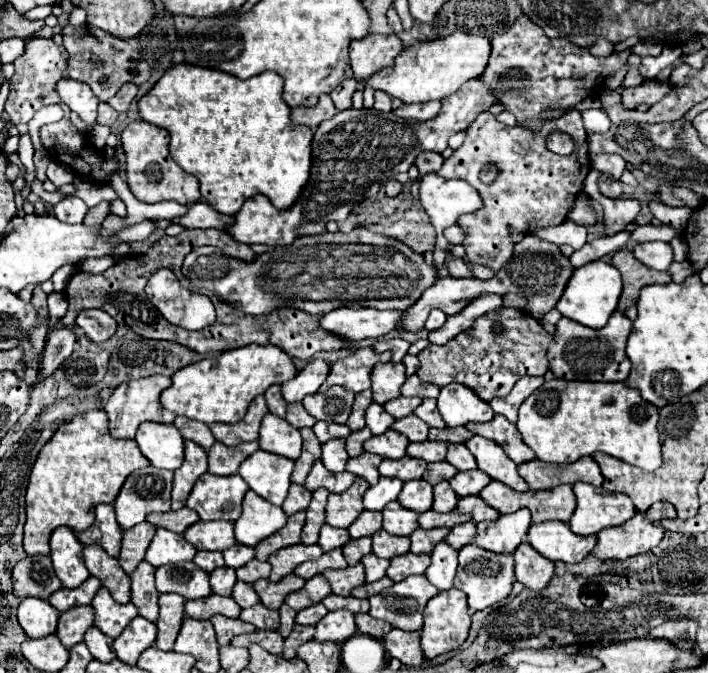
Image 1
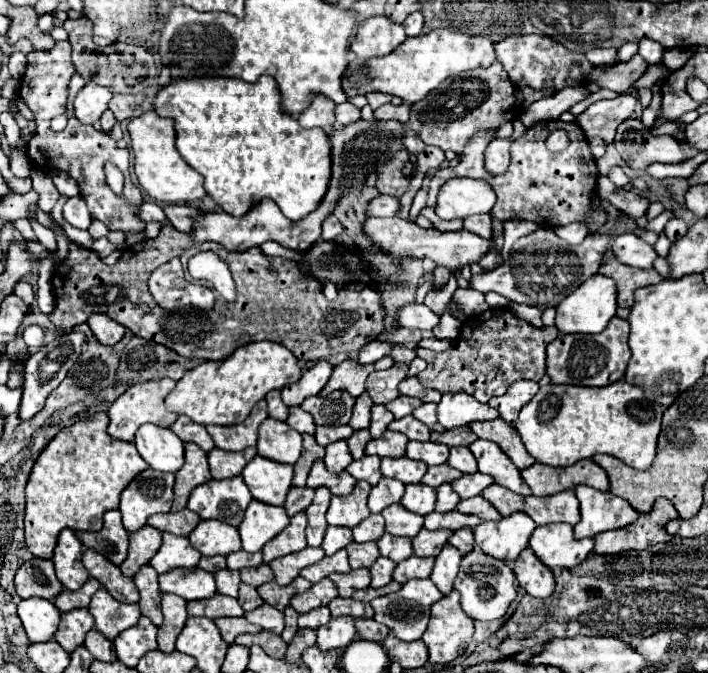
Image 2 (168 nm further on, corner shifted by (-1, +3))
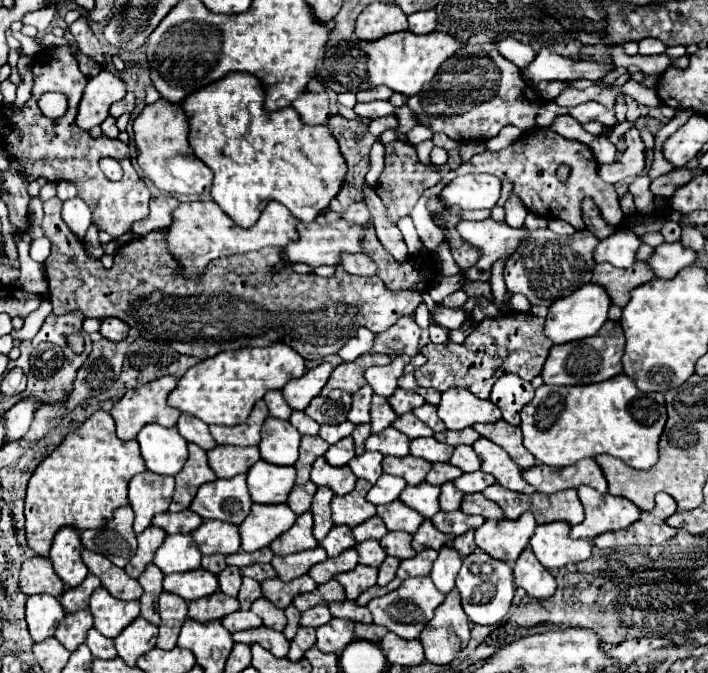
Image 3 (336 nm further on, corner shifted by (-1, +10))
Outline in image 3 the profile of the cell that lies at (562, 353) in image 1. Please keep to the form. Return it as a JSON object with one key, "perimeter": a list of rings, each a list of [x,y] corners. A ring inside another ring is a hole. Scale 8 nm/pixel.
{"perimeter":[[[608,320],[606,326],[592,338],[552,346],[550,356],[542,370],[544,384],[554,386],[574,386],[574,384],[596,384],[612,376],[622,374],[622,354],[624,354],[624,332],[620,322]]]}

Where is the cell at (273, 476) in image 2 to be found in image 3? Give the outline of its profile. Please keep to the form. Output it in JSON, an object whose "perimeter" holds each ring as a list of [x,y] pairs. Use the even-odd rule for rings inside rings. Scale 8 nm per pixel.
{"perimeter":[[[258,460],[252,470],[248,470],[248,492],[256,504],[284,504],[294,482],[296,468],[274,466],[270,462]]]}

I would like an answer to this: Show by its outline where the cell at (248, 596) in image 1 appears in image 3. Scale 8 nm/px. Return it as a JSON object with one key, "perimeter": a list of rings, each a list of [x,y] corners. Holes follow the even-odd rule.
{"perimeter":[[[244,578],[242,582],[242,588],[240,588],[240,594],[238,594],[238,600],[240,600],[240,610],[250,610],[252,602],[258,600],[262,596],[260,592],[260,584],[252,578]]]}

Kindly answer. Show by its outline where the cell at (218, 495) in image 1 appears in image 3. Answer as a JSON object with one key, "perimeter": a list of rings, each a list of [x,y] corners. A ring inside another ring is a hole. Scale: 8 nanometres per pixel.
{"perimeter":[[[244,474],[230,480],[202,484],[190,504],[190,510],[206,520],[222,520],[236,526],[250,514],[250,508],[252,500]]]}

